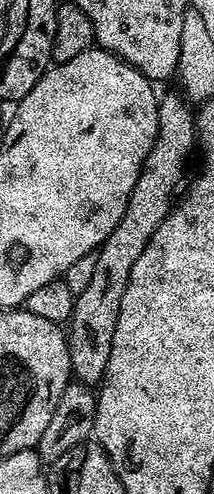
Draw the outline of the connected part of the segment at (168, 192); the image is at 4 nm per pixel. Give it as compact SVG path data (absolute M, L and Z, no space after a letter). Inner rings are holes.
M180 93L159 96L156 105L158 129L154 145L140 174L136 176L136 184L122 213L122 221L114 225L114 233L110 233L110 237L106 237L104 244L95 252L96 264L90 285L86 285L86 289L76 296L72 316L66 324L66 338L72 374L85 385L99 384L106 373L106 361L110 361L110 345L114 341L114 325L118 321L118 309L122 309L122 293L126 293L130 269L134 269L134 261L142 257L142 249L146 249L150 237L154 237L158 225L162 225L172 210L172 194L184 175L184 162L191 157L192 146L197 146L194 111L187 105L185 96Z

